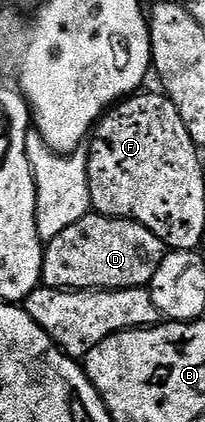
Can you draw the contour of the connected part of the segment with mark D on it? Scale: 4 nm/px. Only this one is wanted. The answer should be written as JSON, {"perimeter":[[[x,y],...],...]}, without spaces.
{"perimeter":[[[89,214],[74,226],[66,226],[58,238],[44,244],[44,261],[40,279],[45,288],[65,290],[115,290],[117,288],[142,288],[151,285],[158,266],[162,266],[166,249],[163,242],[146,226],[132,220],[118,220],[114,216]]]}

